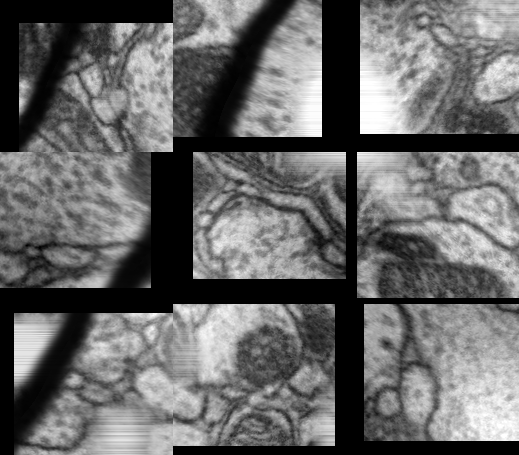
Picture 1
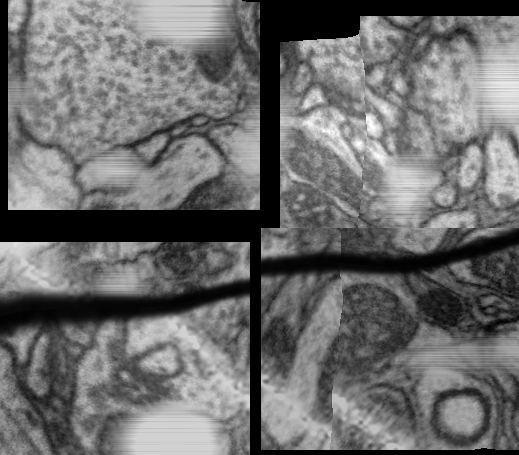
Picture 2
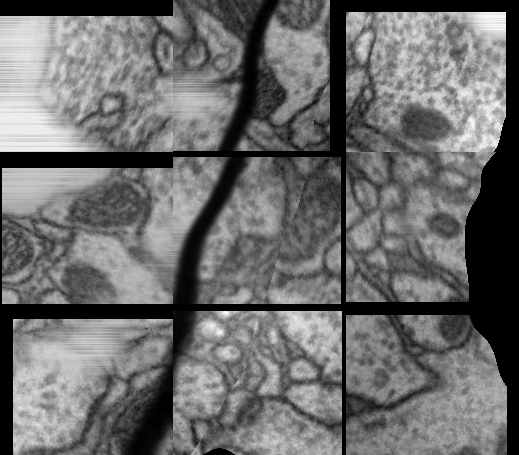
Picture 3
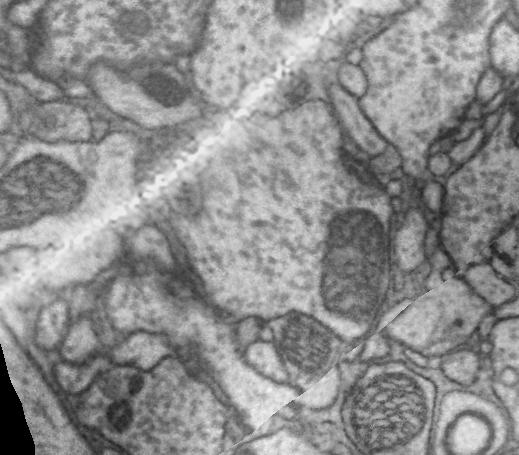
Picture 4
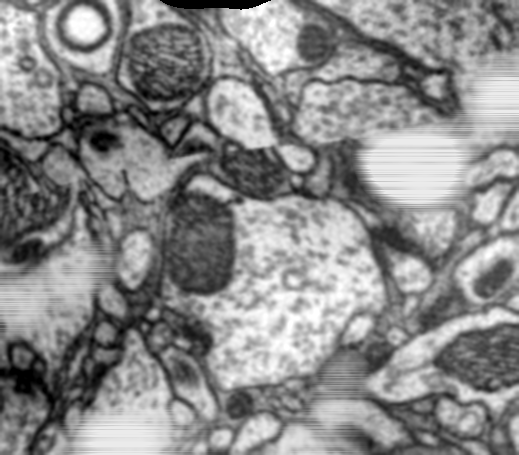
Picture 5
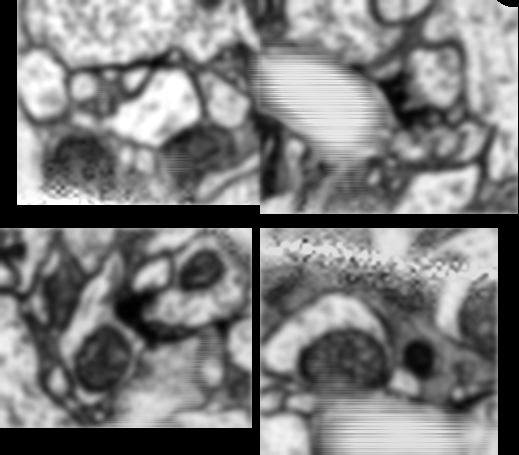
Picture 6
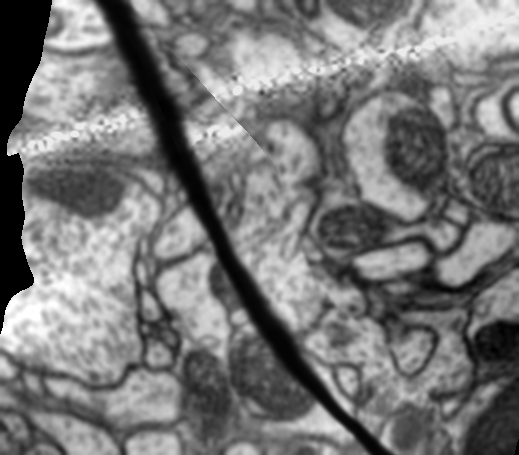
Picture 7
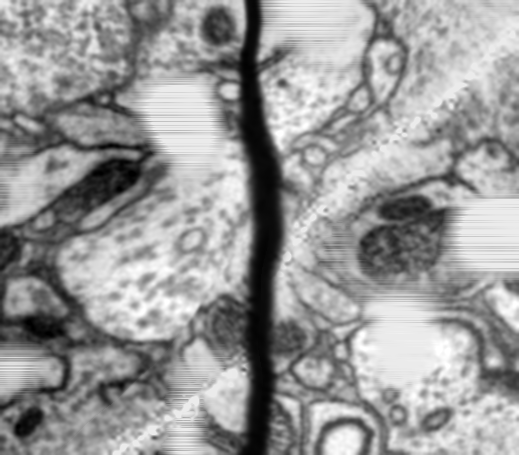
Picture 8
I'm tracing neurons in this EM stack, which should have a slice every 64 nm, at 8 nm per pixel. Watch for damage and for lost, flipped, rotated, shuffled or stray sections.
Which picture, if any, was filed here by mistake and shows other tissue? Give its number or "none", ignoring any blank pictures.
none

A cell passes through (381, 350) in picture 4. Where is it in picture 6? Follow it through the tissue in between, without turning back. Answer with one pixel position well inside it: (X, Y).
(303, 403)

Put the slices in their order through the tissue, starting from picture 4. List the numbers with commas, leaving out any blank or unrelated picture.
4, 5, 8, 3, 1, 7, 2, 6

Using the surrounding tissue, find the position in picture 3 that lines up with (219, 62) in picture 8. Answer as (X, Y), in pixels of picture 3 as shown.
(397, 205)

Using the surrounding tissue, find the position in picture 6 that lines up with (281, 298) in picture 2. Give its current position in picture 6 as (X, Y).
(276, 293)

